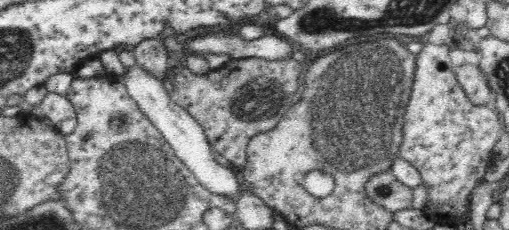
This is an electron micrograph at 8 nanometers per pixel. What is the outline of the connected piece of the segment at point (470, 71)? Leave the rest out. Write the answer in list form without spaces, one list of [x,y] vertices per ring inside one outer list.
[[[463,64],[454,69],[457,81],[473,105],[492,104],[493,94],[481,70],[475,65]]]

